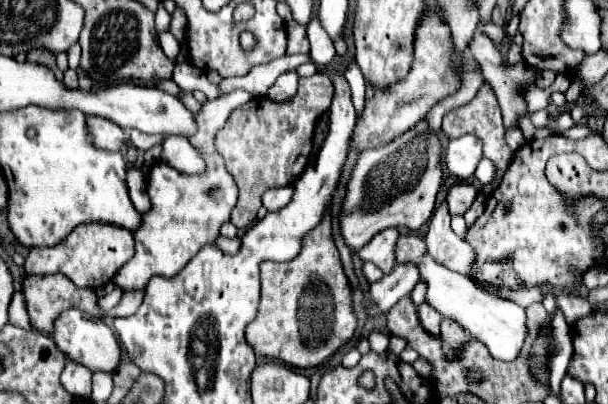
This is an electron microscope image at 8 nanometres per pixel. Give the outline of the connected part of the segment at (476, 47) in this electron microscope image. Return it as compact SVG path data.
M476 31L474 39L470 41L470 47L468 47L468 55L472 55L480 67L482 67L482 73L484 73L484 79L490 83L490 87L494 89L496 97L498 97L498 103L502 107L502 115L504 115L504 125L506 127L518 127L518 115L526 113L526 103L522 99L522 87L526 87L528 83L532 83L536 79L536 69L532 69L530 65L526 65L524 61L516 63L514 67L508 67L506 63L502 63L502 57L500 57L500 51L494 47L494 43L480 31Z

